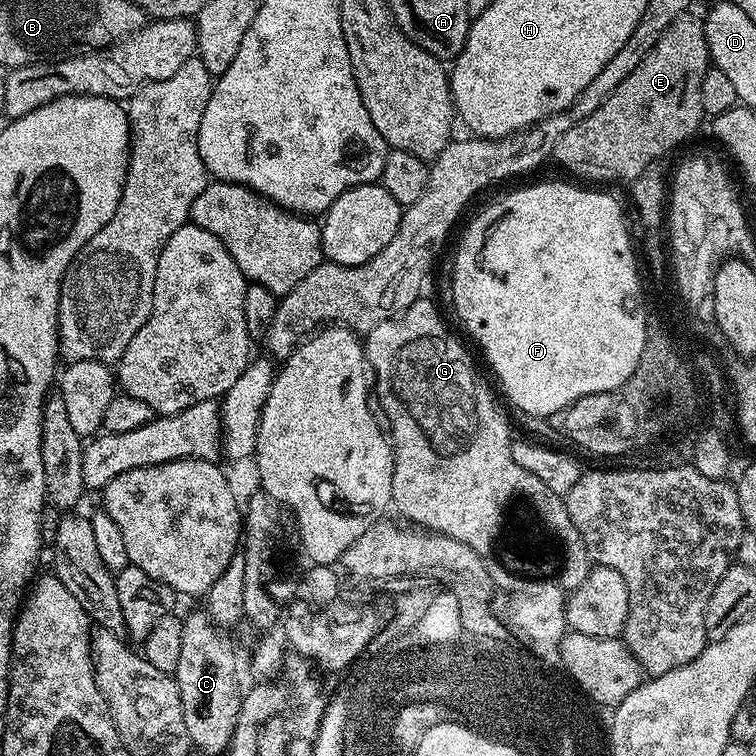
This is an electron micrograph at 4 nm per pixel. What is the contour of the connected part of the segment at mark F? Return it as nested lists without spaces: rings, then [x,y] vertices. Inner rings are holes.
[[[528,184],[525,188],[516,188],[513,192],[498,197],[493,204],[486,205],[469,222],[468,229],[456,248],[456,261],[452,264],[452,304],[456,307],[465,330],[480,343],[480,348],[484,351],[493,374],[500,379],[509,402],[528,416],[549,418],[556,411],[571,407],[578,399],[620,388],[634,374],[643,346],[646,345],[645,304],[636,265],[636,252],[628,237],[628,228],[624,225],[624,212],[614,197],[607,196],[604,192],[579,188],[576,184]]]

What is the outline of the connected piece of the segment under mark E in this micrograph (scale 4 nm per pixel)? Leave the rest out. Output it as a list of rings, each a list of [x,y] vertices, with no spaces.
[[[689,10],[678,14],[678,18],[674,18],[674,22],[670,22],[670,26],[666,26],[666,30],[662,34],[662,38],[658,38],[654,50],[650,50],[650,54],[646,54],[646,58],[642,58],[642,62],[638,62],[638,66],[634,66],[634,70],[630,70],[626,82],[622,82],[622,86],[618,86],[618,90],[614,90],[614,94],[610,94],[610,98],[606,98],[606,102],[602,102],[602,106],[598,106],[598,110],[594,110],[594,114],[590,114],[590,118],[582,118],[582,122],[570,126],[570,130],[566,130],[566,134],[562,134],[562,138],[558,138],[551,155],[553,161],[557,160],[562,167],[569,168],[576,176],[589,176],[592,180],[628,180],[627,182],[632,182],[637,176],[643,174],[649,165],[655,165],[660,160],[659,156],[666,155],[671,148],[676,148],[683,140],[691,138],[692,128],[698,127],[706,120],[702,106],[702,78],[706,78],[710,67],[704,22],[699,15],[695,16],[694,13],[695,11]]]

